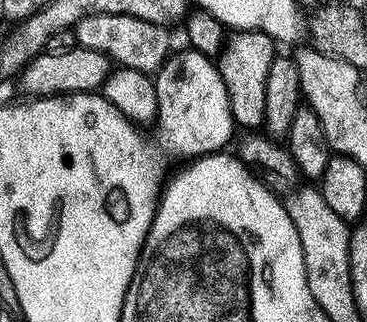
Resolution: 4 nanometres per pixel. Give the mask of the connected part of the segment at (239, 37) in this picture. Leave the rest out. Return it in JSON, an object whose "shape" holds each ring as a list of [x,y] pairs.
{"shape":[[[234,31],[227,38],[216,66],[228,93],[230,112],[242,129],[258,129],[264,124],[264,85],[268,81],[268,65],[276,57],[275,40],[262,31]]]}

